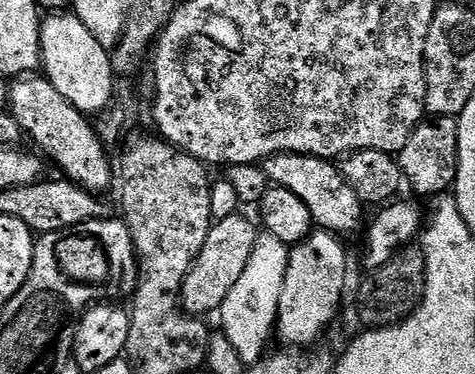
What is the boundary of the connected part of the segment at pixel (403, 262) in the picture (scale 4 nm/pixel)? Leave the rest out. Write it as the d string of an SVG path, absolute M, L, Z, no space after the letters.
M408 247L399 250L389 263L364 276L360 288L359 313L362 322L372 329L388 329L406 321L415 312L427 286L427 260L422 248Z

